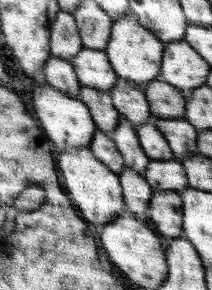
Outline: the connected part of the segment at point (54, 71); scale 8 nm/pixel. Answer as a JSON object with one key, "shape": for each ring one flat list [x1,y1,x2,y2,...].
{"shape":[[50,55,43,70,49,85,71,98,79,98,82,84,70,61]]}

